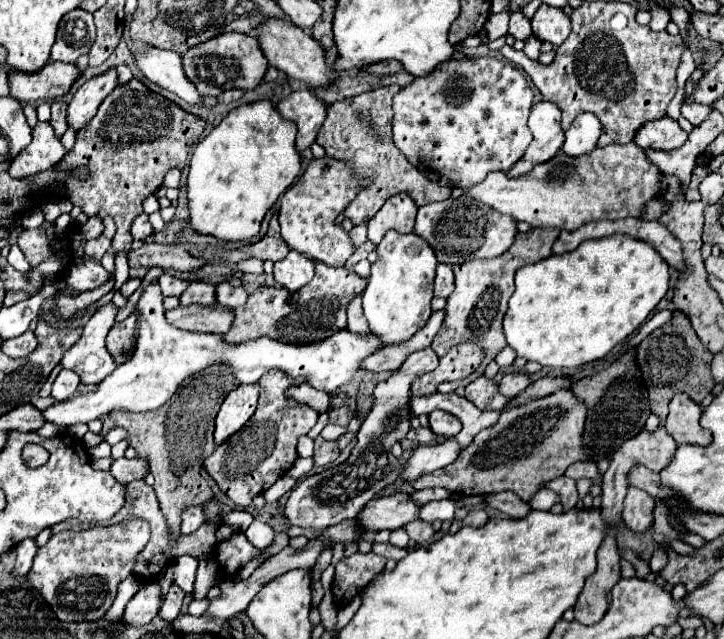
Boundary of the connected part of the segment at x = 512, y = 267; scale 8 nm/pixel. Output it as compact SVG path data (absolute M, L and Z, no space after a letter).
M533 228L529 232L517 232L515 242L511 244L511 248L503 256L491 258L491 260L471 260L471 262L463 262L461 266L453 266L455 290L447 298L447 306L445 306L447 316L445 316L443 326L437 332L431 348L438 355L444 355L455 344L471 340L471 342L477 342L485 350L485 360L464 381L439 384L439 392L453 392L455 388L465 387L482 376L486 366L497 356L497 352L507 346L505 336L503 336L503 328L501 328L501 320L507 310L507 300L513 294L515 270L551 256L551 246L557 240L557 236L559 236L557 228Z

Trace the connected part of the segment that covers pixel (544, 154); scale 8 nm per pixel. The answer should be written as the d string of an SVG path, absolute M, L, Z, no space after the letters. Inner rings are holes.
M545 100L537 102L529 114L529 130L533 134L533 140L525 156L519 162L515 162L513 168L507 172L511 178L523 176L535 164L551 160L555 152L563 146L565 138L563 138L563 128L561 128L559 106Z

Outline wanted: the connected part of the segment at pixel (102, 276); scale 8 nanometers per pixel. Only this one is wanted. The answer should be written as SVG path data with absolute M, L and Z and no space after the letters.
M85 258L81 264L73 264L67 272L67 284L77 292L85 292L89 288L101 286L107 280L109 274L103 270L103 266L97 260Z

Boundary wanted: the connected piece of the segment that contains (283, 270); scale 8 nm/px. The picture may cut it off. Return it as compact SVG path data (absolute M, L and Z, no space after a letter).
M291 250L285 260L273 262L275 280L289 290L305 286L313 278L313 274L315 274L315 262L295 250Z

